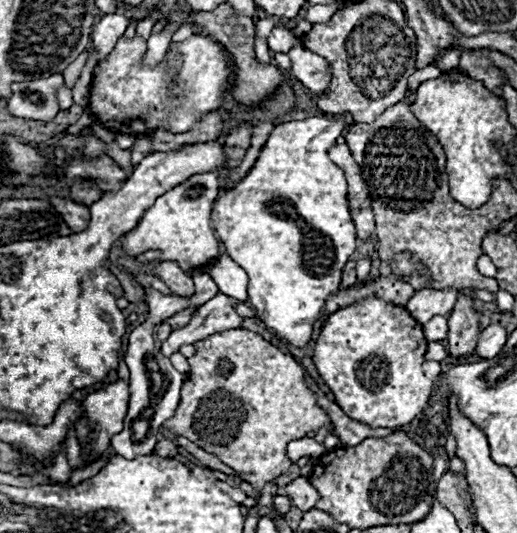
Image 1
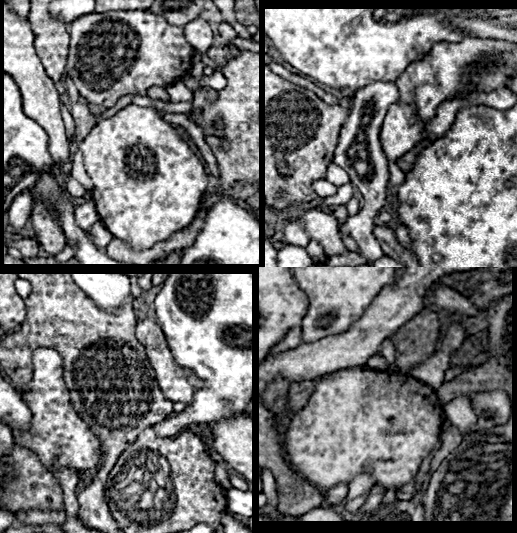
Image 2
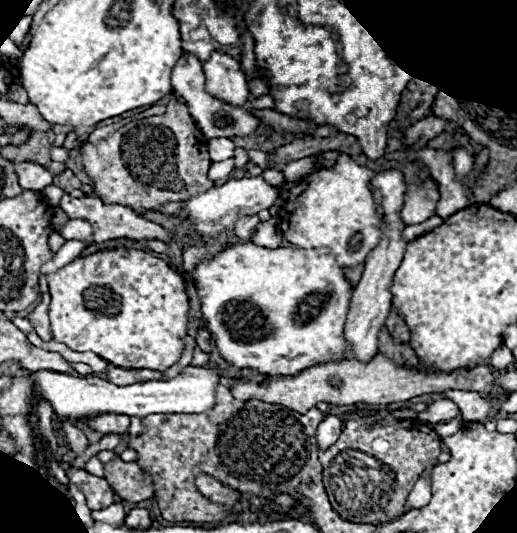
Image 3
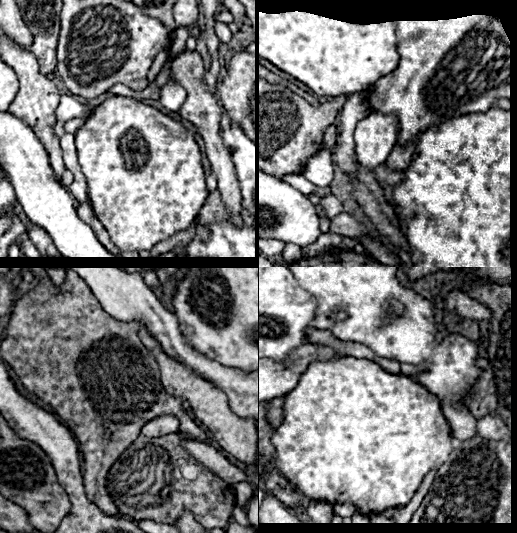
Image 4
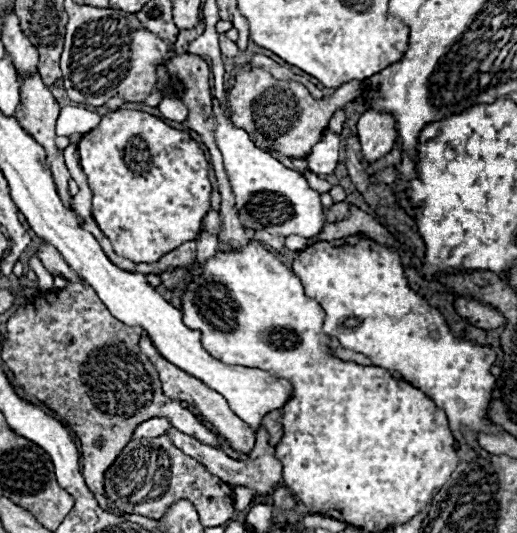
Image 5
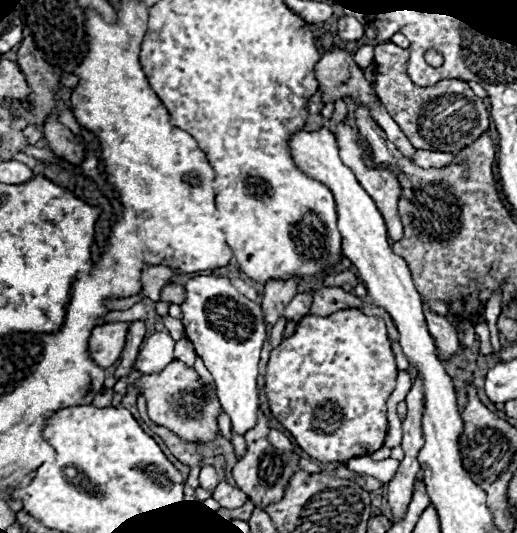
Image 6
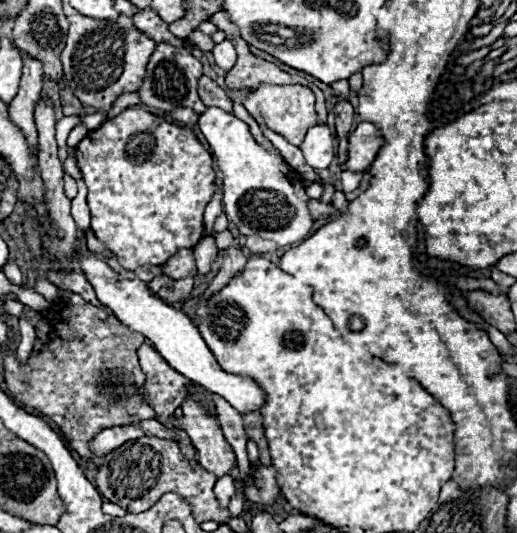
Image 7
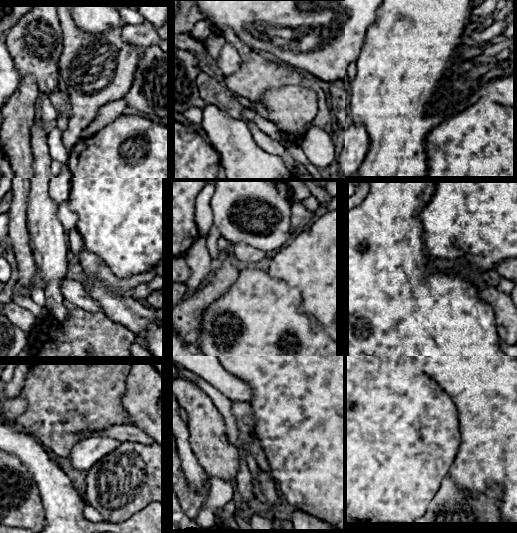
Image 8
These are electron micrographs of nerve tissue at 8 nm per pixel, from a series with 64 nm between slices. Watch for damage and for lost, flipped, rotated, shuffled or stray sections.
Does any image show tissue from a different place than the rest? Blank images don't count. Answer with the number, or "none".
none

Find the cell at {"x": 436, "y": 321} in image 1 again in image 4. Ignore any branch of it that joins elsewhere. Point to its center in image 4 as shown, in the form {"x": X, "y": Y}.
{"x": 85, "y": 213}

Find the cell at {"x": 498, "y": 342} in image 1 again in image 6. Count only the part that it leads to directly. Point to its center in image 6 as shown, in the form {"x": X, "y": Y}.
{"x": 504, "y": 381}

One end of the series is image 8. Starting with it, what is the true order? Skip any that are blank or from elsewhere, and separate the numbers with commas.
8, 7, 6, 5, 4, 3, 2, 1

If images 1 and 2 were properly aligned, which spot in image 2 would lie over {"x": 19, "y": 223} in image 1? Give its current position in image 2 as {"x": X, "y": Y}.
{"x": 495, "y": 283}

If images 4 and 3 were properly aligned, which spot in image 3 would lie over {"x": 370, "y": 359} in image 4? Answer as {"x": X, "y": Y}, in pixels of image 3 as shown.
{"x": 412, "y": 235}

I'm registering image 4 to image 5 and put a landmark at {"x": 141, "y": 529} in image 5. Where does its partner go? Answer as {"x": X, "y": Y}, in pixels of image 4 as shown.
{"x": 140, "y": 530}

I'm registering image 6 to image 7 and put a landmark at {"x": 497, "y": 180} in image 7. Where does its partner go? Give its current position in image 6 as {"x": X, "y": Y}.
{"x": 5, "y": 258}

